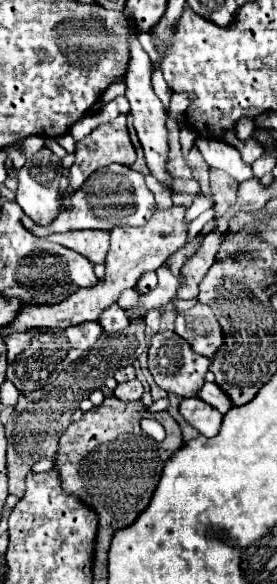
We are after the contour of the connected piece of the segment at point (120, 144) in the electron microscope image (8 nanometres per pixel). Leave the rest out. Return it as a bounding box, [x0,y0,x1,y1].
[65,114,135,204]

